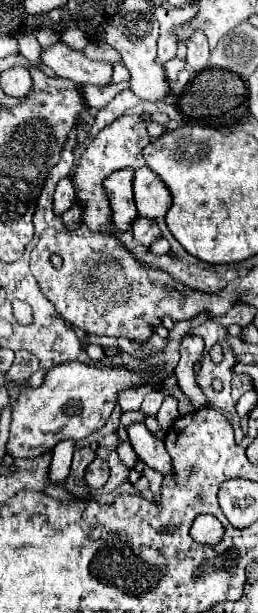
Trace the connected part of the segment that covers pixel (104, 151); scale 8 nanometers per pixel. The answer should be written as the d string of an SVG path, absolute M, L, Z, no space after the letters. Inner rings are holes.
M135 114L131 116L121 116L117 118L113 124L105 126L93 142L89 142L89 146L85 148L85 152L81 154L75 174L71 174L71 182L75 188L75 196L77 196L77 204L83 210L83 224L93 230L93 232L111 232L111 206L109 206L109 198L105 194L103 188L103 180L123 168L133 168L139 170L145 166L145 160L141 156L141 150L145 148L145 144L149 144L149 134L145 130L145 124L141 118L137 118Z

